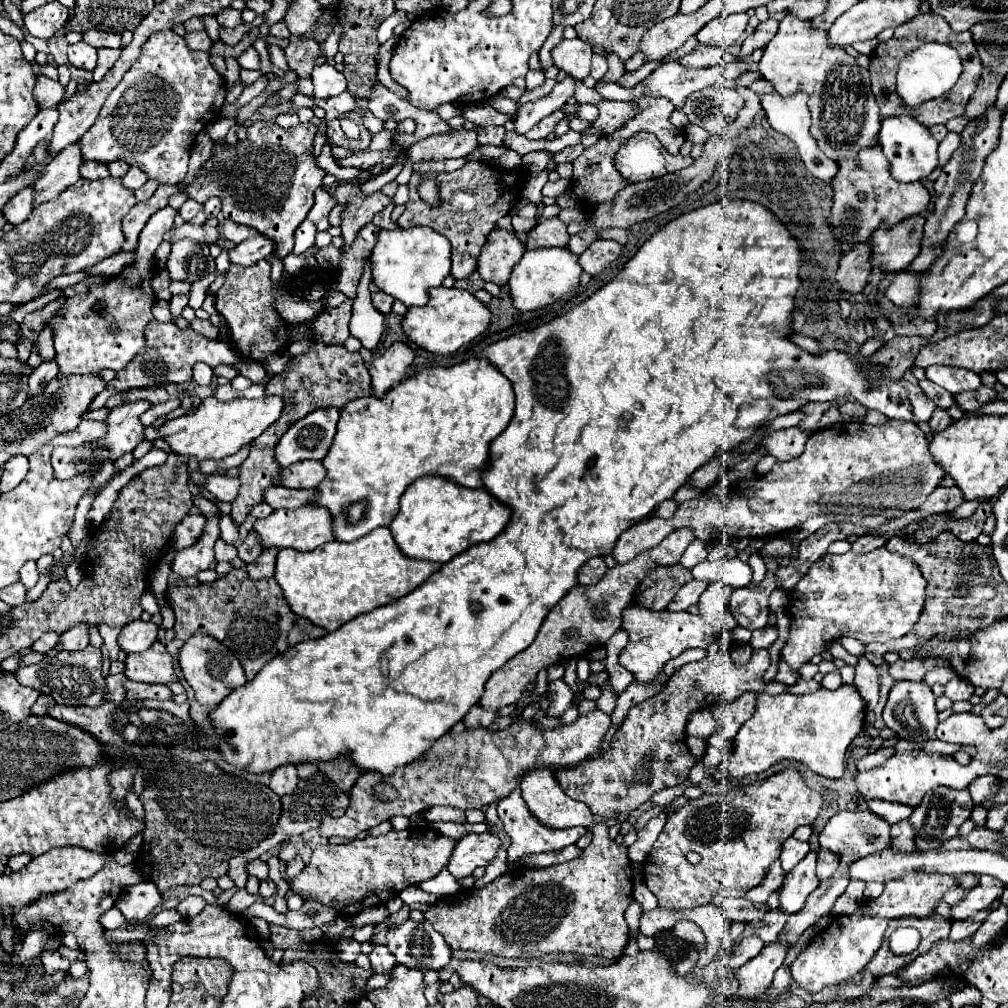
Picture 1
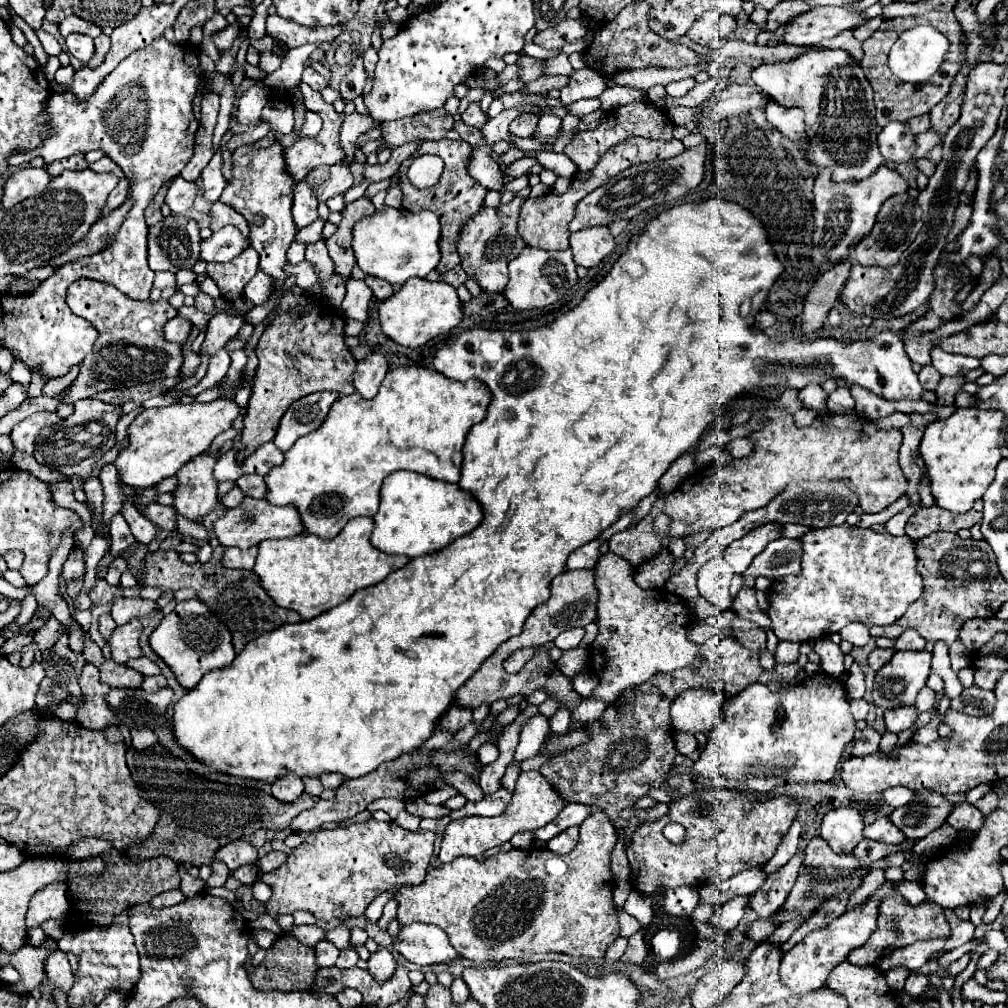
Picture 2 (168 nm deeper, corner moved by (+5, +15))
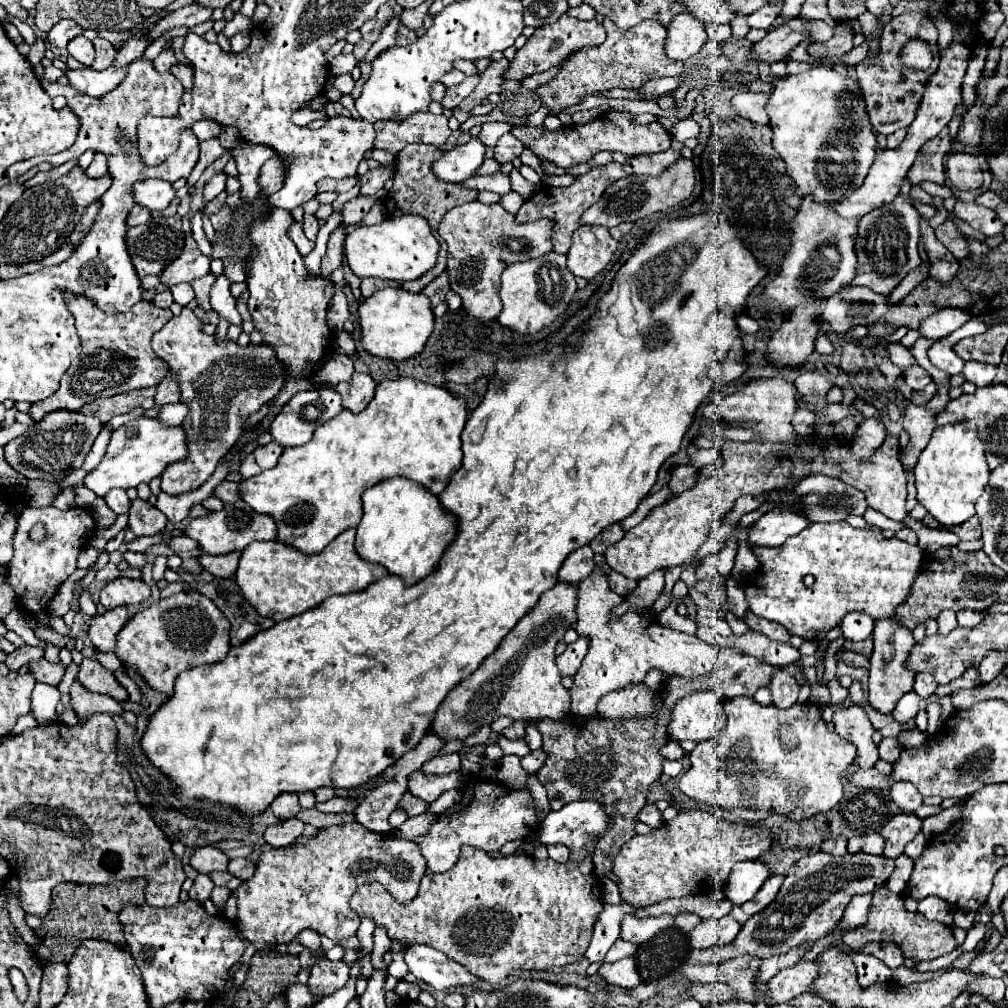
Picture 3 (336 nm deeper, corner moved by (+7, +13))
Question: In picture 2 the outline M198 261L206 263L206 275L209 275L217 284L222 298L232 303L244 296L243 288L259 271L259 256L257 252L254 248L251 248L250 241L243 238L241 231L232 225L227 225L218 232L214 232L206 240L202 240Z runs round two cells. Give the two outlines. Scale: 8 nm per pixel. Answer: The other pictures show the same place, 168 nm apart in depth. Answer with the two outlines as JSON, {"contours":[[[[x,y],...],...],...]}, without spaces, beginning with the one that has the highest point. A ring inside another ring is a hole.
{"contours":[[[[227,225],[218,232],[214,232],[206,240],[202,240],[198,261],[206,264],[227,262],[233,260],[249,245],[250,241],[243,238],[239,229],[235,226]]],[[[249,245],[233,260],[206,264],[206,275],[217,284],[224,300],[234,302],[244,296],[243,288],[259,271],[259,256]]]]}

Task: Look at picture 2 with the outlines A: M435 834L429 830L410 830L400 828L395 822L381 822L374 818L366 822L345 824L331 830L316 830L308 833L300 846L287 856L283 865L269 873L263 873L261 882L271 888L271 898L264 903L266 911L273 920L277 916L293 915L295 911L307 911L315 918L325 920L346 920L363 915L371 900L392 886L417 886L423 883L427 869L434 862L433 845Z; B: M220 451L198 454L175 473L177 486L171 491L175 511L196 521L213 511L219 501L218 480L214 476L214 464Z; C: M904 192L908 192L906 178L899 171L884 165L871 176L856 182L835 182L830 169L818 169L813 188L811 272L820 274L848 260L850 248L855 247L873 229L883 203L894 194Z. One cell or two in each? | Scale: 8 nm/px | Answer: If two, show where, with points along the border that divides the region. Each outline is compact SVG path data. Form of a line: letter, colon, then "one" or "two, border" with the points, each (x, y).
A: one
B: one
C: one

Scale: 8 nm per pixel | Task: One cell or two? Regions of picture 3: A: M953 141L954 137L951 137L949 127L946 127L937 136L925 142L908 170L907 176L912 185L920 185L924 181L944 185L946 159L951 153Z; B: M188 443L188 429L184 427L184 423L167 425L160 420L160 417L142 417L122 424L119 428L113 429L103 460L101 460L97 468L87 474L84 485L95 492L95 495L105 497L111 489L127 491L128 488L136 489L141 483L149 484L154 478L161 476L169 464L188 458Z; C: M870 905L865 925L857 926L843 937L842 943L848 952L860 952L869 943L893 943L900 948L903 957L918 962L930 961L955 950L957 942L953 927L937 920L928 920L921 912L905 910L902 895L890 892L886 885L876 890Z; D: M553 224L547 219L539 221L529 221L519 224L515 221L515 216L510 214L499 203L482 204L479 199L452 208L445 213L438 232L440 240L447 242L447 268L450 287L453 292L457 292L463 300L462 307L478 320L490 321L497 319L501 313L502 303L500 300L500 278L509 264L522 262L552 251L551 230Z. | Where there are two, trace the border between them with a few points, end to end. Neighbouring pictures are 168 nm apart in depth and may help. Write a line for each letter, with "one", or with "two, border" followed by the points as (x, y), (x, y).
A: one
B: one
C: one
D: one

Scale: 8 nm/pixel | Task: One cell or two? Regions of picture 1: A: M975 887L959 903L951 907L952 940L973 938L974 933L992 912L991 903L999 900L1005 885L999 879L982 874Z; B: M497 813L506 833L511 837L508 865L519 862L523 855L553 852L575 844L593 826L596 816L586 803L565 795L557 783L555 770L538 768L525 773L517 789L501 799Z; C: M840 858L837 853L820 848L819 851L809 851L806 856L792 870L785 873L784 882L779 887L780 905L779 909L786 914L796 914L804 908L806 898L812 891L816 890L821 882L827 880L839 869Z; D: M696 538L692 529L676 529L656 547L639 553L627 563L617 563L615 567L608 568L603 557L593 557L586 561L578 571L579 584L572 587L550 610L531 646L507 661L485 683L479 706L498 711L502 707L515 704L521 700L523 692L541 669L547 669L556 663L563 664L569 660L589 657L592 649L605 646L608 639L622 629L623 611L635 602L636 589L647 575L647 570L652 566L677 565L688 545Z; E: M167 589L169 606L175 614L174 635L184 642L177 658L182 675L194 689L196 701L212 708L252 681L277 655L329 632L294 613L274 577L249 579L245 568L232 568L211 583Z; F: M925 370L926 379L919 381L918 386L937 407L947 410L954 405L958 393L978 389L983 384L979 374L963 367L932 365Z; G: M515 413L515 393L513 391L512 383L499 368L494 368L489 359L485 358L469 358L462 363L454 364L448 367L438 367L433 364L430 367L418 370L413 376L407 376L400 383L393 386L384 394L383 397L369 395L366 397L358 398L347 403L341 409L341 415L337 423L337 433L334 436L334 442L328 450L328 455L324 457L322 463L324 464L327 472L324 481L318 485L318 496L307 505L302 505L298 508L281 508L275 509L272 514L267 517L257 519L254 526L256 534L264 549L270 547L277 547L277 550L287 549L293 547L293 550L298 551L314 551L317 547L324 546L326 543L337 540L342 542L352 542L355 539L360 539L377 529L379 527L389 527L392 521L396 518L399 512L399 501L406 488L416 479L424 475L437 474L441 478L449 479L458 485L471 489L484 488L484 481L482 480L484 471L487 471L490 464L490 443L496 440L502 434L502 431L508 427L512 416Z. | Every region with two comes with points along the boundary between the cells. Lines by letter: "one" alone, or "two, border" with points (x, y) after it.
A: two, border (989, 906), (978, 910), (971, 917), (953, 920)
B: two, border (519, 787), (521, 797), (529, 809), (544, 824), (559, 828), (577, 825), (586, 828)
C: two, border (817, 852), (816, 874), (821, 881)
D: two, border (609, 568), (594, 584), (578, 584)
E: two, border (184, 642), (197, 631), (218, 639), (239, 660), (247, 680)
F: two, border (926, 378), (936, 382), (954, 396)
G: two, border (312, 503), (324, 506), (328, 510), (332, 518), (332, 530), (336, 539)

